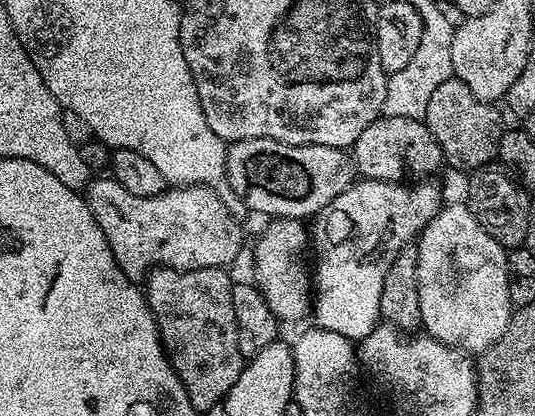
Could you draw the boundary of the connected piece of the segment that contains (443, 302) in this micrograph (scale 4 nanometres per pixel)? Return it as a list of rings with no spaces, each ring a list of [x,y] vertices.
[[[445,204],[420,232],[416,250],[423,332],[469,355],[479,355],[498,343],[514,312],[508,286],[508,254],[478,223],[467,204]]]

